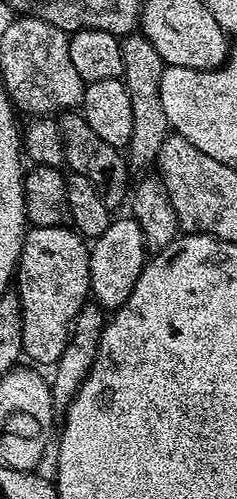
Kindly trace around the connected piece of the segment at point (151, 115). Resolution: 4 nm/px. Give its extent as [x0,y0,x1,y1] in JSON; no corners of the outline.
[120,31,171,170]

